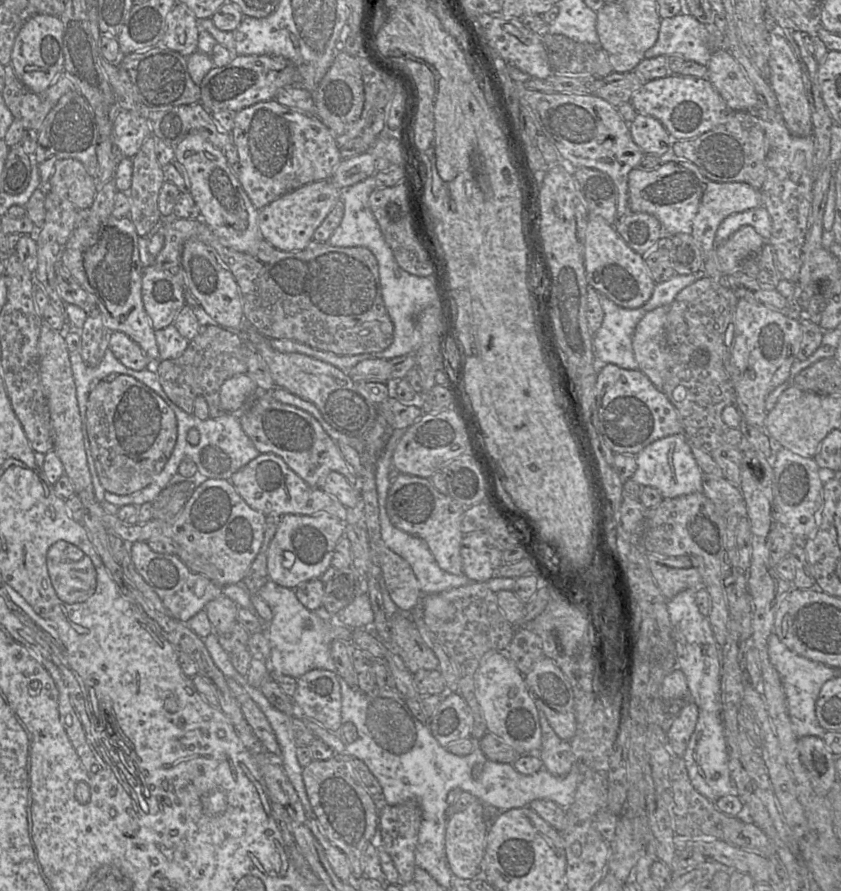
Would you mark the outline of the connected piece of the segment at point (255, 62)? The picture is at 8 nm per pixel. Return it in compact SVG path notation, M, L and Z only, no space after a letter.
M236 55L227 65L212 68L199 84L201 104L210 113L228 110L237 112L261 101L274 99L284 87L301 83L300 74L288 59L272 55Z

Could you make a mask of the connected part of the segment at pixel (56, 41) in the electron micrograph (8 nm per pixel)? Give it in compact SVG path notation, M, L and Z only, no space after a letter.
M36 15L17 34L9 66L17 78L31 91L45 91L64 72L63 23L59 17Z

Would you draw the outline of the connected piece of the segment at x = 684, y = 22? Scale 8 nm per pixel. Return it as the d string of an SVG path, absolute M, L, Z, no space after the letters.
M680 13L670 18L661 19L657 41L645 52L644 57L678 55L684 60L691 60L707 66L712 52L708 48L708 34L707 27L690 14Z

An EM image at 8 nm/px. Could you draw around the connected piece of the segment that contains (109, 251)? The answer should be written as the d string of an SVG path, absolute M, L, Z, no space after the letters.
M82 212L82 222L70 236L61 264L87 292L95 296L104 325L111 331L126 334L140 346L150 361L156 361L159 360L159 353L155 330L142 301L142 277L145 266L140 261L139 238L134 224L128 218L109 215L98 222L86 222Z

